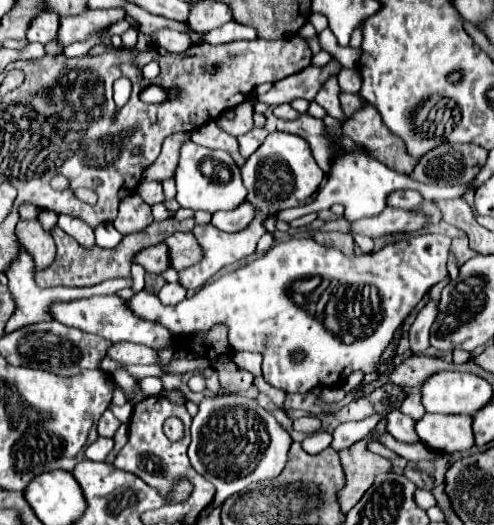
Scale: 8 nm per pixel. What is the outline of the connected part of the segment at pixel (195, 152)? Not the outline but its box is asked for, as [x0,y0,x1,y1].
[175,140,247,214]

